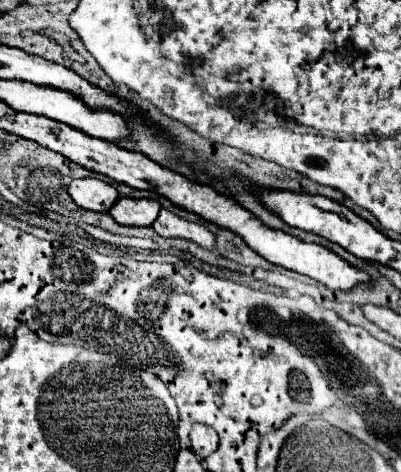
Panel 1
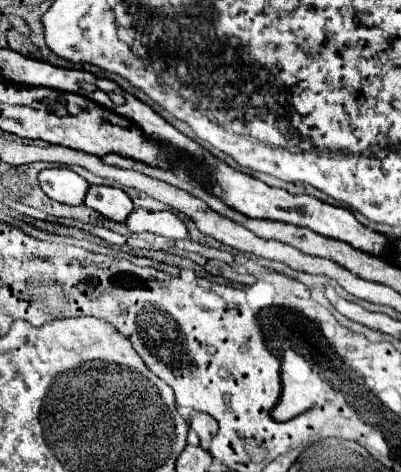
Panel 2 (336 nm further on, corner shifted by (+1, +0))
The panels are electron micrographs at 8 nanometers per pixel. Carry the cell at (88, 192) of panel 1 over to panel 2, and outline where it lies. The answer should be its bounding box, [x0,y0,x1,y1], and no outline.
[39,167,89,205]

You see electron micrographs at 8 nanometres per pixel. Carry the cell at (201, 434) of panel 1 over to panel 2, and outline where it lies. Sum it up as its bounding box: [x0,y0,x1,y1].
[189,411,217,449]

